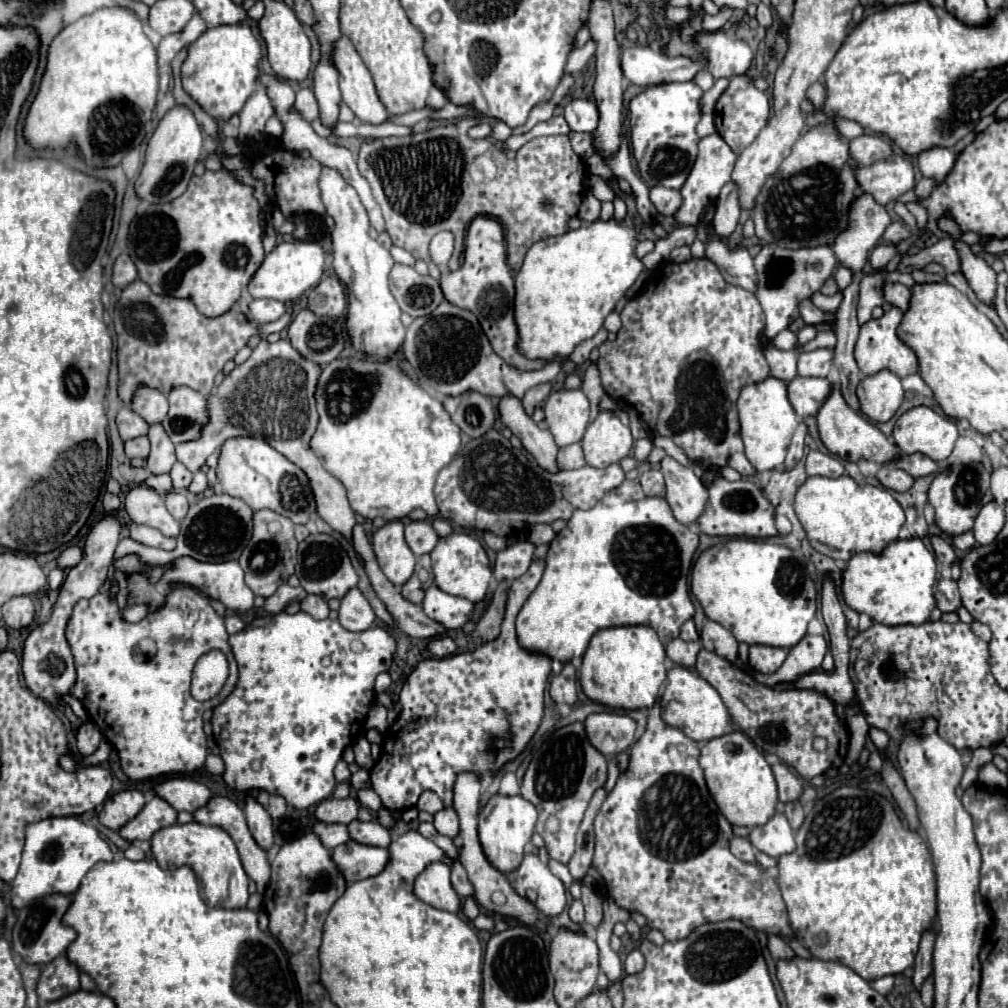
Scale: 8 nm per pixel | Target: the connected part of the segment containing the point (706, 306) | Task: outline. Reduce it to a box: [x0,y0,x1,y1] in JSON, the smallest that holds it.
[598,258,770,478]

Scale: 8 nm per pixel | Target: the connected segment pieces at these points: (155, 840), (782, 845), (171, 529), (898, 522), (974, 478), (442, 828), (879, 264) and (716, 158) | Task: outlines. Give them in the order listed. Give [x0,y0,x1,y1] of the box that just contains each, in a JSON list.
[[152,822,248,908],[748,814,796,858],[124,486,180,538],[794,476,906,560],[928,462,990,538],[434,808,460,838],[870,244,896,270],[674,134,736,226]]

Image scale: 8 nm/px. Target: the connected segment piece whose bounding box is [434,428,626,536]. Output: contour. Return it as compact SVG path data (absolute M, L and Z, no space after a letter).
M492 428L482 438L464 444L454 462L438 474L434 494L442 518L464 528L508 536L536 522L552 524L558 518L568 520L576 508L592 508L608 490L618 488L624 480L626 472L620 464L610 464L602 470L584 466L580 470L550 474L530 460L524 450L512 448L512 444Z

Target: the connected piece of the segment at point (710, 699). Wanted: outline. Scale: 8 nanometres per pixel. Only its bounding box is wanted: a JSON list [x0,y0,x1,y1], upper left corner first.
[660,666,730,742]

